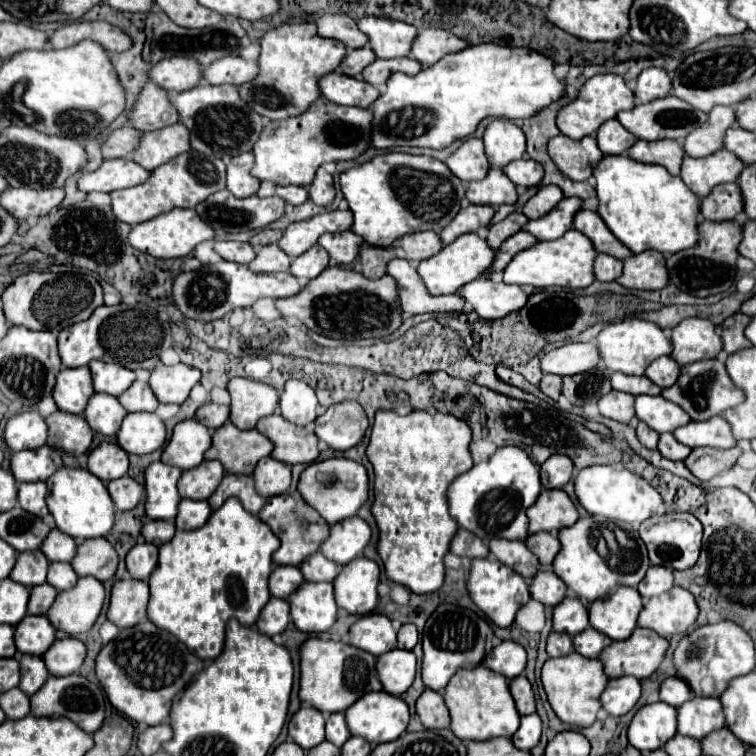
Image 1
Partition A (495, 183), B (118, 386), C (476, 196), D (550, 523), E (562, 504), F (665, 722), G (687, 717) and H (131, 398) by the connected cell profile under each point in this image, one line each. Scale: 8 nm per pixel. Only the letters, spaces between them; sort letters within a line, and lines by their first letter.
A C
B
D E
F
G
H

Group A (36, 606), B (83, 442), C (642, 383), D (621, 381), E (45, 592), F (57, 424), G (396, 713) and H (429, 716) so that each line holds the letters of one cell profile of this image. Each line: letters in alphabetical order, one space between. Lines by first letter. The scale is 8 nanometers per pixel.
A E
B F
C D
G
H

